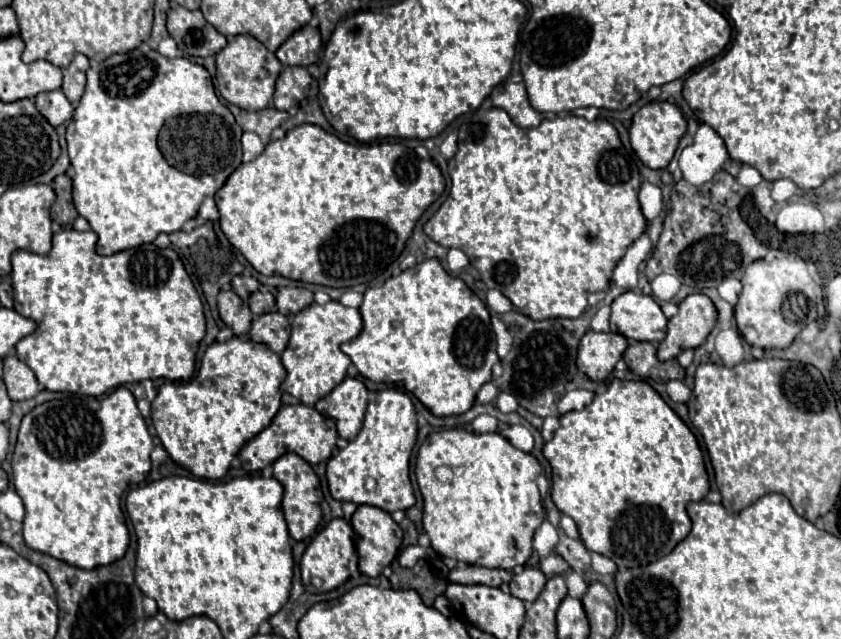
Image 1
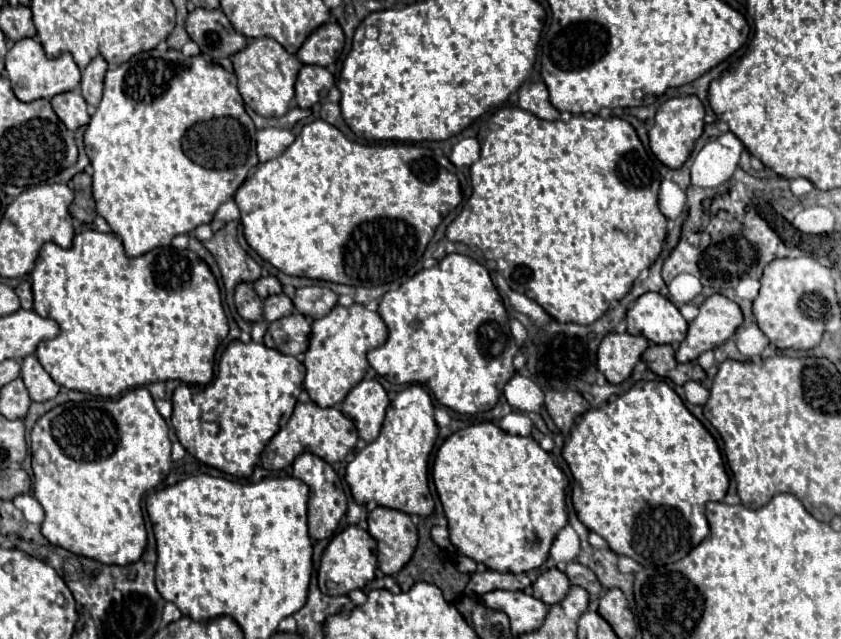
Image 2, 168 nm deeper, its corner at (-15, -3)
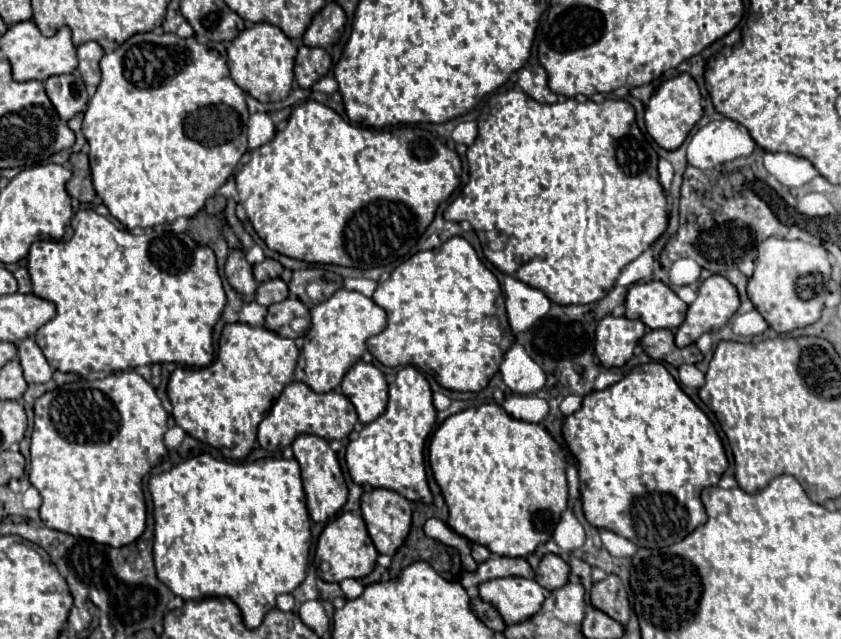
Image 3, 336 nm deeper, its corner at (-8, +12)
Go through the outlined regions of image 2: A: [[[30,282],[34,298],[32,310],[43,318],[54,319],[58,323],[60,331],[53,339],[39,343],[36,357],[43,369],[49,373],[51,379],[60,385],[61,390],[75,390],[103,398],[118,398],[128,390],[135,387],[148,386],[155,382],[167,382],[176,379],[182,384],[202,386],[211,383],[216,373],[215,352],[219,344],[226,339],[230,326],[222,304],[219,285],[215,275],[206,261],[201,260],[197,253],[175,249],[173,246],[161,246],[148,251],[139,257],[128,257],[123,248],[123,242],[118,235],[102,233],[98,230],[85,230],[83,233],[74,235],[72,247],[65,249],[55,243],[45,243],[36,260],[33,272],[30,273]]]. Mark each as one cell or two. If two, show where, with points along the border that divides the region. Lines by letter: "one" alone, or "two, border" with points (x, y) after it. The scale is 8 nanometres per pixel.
A: one

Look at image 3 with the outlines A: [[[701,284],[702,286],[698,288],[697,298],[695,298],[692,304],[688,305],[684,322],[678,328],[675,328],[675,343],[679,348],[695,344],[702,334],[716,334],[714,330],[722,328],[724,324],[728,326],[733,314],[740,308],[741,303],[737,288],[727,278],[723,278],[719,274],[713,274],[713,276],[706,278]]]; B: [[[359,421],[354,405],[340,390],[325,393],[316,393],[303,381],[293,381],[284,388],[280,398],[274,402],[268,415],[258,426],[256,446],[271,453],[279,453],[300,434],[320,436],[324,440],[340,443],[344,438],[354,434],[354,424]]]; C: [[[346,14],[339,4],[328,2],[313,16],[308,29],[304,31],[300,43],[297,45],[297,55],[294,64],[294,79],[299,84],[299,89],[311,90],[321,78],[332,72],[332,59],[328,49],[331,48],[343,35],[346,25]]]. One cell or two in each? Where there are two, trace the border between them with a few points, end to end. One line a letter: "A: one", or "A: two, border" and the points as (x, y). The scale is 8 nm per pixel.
A: one
B: one
C: two, border (300, 43), (322, 47), (327, 50)

